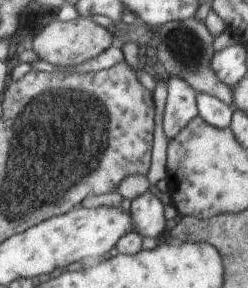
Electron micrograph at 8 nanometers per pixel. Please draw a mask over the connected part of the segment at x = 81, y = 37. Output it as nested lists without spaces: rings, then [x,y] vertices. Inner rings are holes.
[[[79,17],[72,21],[56,20],[46,25],[33,39],[31,45],[36,57],[46,65],[54,67],[75,67],[84,61],[98,57],[102,52],[112,47],[113,35],[90,18]]]

